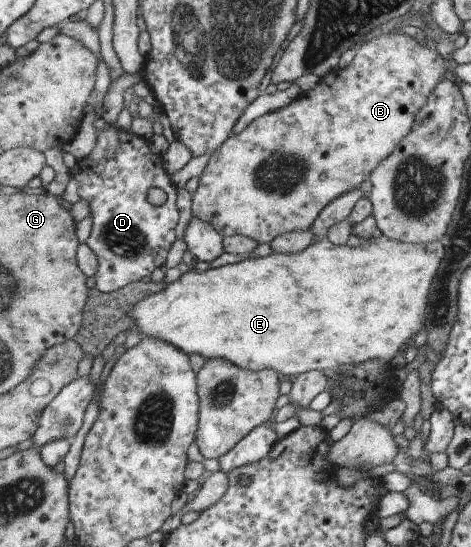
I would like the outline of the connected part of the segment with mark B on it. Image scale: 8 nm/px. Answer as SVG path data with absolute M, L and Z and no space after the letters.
M401 32L367 40L356 49L355 58L347 68L339 67L321 77L314 90L252 121L213 155L194 193L194 216L213 224L226 238L249 236L259 244L272 245L285 232L312 228L331 200L339 199L341 194L355 190L363 180L369 179L375 166L411 132L415 116L425 106L433 88L447 76L448 66L437 50Z

